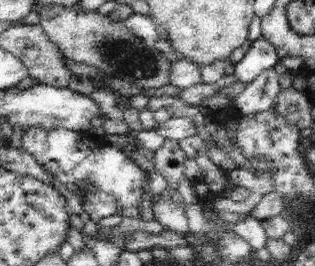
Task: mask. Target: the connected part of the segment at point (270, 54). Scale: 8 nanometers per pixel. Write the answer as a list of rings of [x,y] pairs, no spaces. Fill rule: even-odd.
[[[261,34],[257,40],[251,43],[251,48],[242,61],[234,65],[236,81],[251,83],[262,71],[274,67],[280,62],[278,55],[265,36]]]

